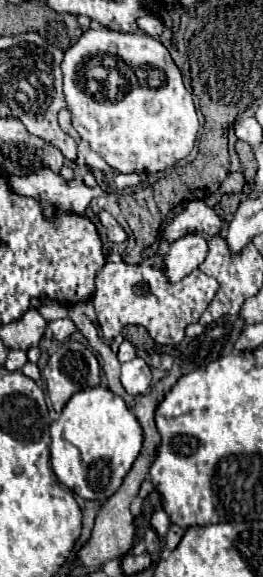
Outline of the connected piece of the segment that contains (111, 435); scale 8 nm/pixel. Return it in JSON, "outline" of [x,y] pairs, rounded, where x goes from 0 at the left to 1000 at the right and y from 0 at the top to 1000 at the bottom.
{"outline":[[[395,672],[289,679],[190,742],[190,804],[213,828],[289,860],[327,867],[411,867],[464,839],[540,776],[540,742],[471,693]]]}

